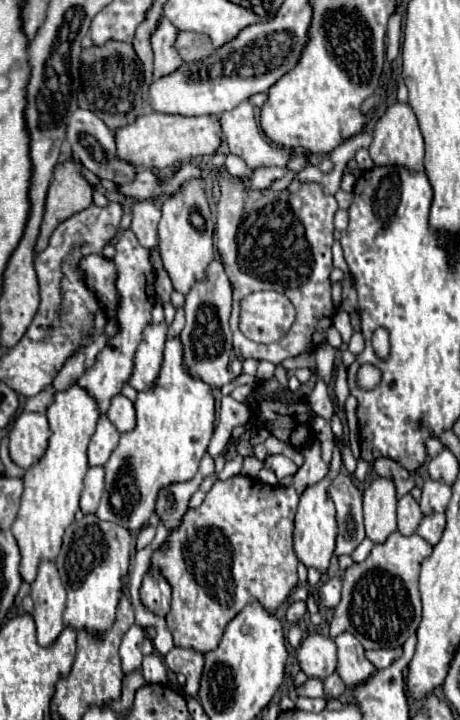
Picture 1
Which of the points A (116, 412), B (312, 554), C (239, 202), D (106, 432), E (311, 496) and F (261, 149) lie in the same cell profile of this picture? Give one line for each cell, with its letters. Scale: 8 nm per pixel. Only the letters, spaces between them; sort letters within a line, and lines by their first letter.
A
B E
C
D
F

